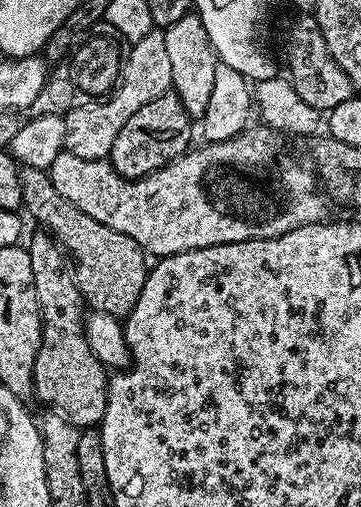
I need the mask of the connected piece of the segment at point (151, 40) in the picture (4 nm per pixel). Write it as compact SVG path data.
M153 29L146 33L146 37L137 39L131 44L124 60L122 82L105 103L82 105L82 109L74 109L64 116L66 125L64 150L87 159L108 159L112 154L114 137L122 133L122 125L126 125L126 121L130 121L130 117L134 117L134 113L138 113L142 105L154 101L154 97L162 97L162 93L171 90L170 57L166 50L164 31Z

